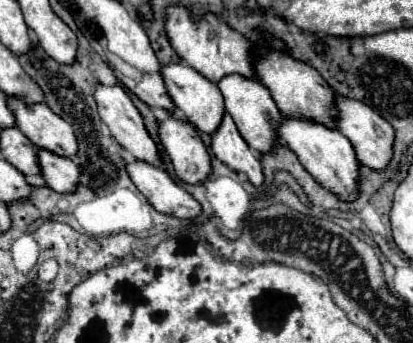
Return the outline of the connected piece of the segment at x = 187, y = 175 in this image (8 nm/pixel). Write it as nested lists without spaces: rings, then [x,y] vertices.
[[[167,118],[159,122],[159,140],[171,158],[177,178],[185,184],[201,184],[211,174],[211,156],[197,130],[189,122]]]

